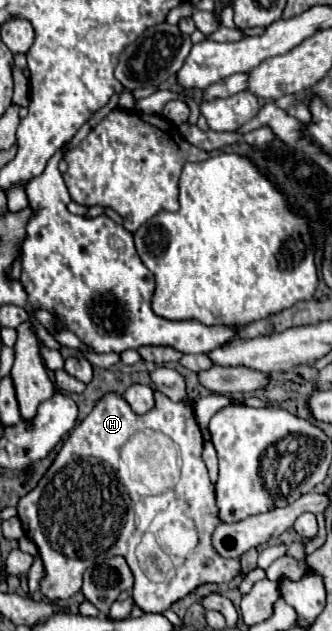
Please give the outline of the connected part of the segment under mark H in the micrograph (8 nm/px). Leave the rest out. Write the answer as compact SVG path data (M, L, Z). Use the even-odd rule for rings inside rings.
M156 391L156 407L144 415L136 415L120 395L106 395L90 415L70 431L50 469L16 505L22 529L26 537L36 543L46 567L40 591L50 601L74 597L82 589L84 571L96 563L96 557L104 557L104 551L110 551L112 555L118 553L128 561L134 573L134 603L146 613L162 613L170 609L172 603L200 585L230 583L234 577L242 575L240 557L226 559L212 547L212 533L220 525L220 517L214 487L202 461L202 443L204 439L194 409L184 403L172 403L166 395L160 395L160 391Z

